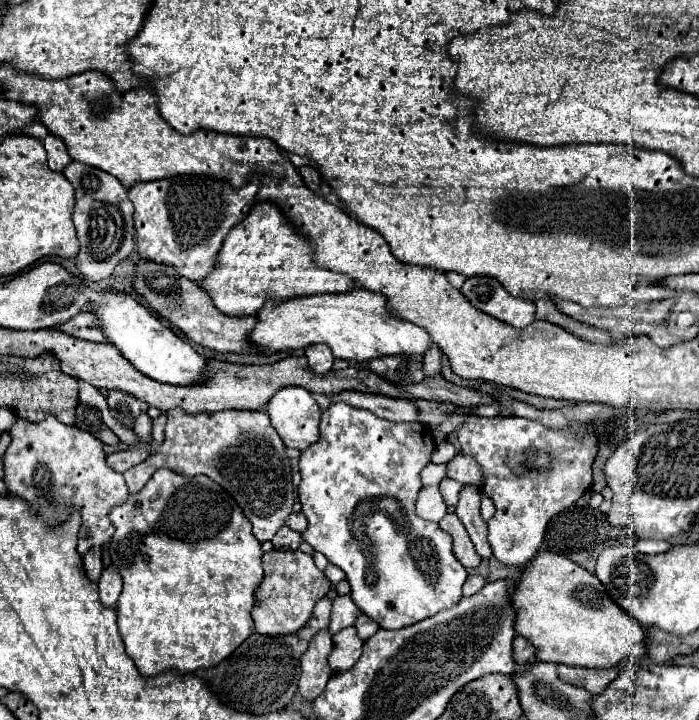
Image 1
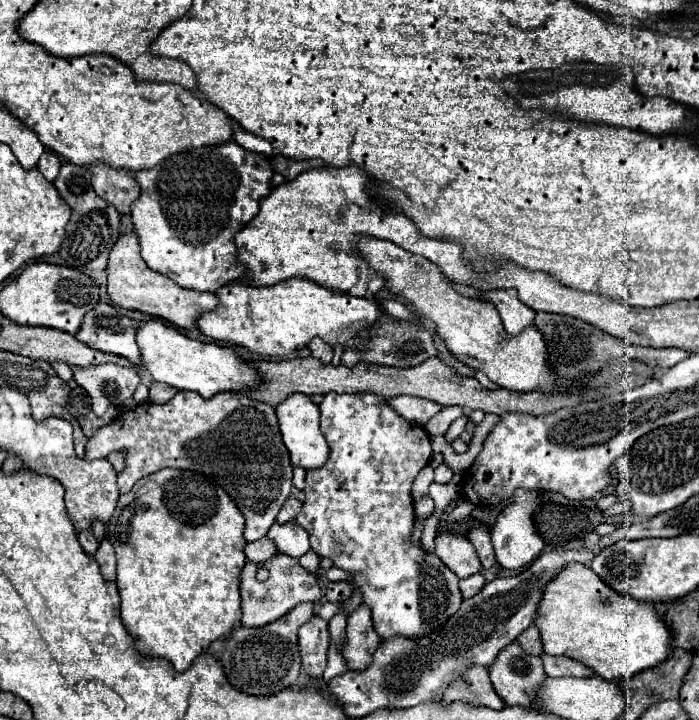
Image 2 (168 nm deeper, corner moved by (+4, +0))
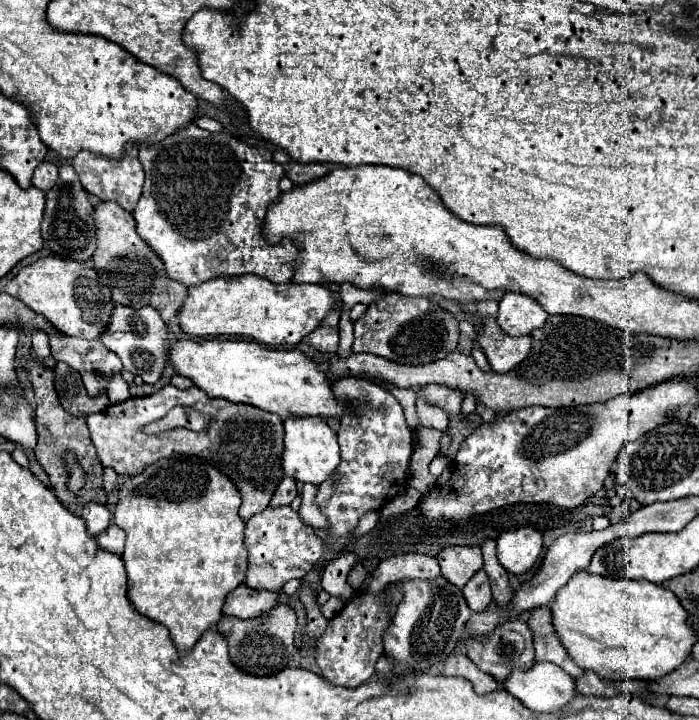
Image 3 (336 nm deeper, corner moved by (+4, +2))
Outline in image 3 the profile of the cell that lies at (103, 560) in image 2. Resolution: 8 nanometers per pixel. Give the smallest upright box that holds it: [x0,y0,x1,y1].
[98,524,126,554]

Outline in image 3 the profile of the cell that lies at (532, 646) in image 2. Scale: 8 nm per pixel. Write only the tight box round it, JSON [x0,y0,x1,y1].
[528,606,554,636]

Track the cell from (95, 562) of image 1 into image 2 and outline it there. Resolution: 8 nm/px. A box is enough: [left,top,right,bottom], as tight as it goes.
[78,530,98,556]

